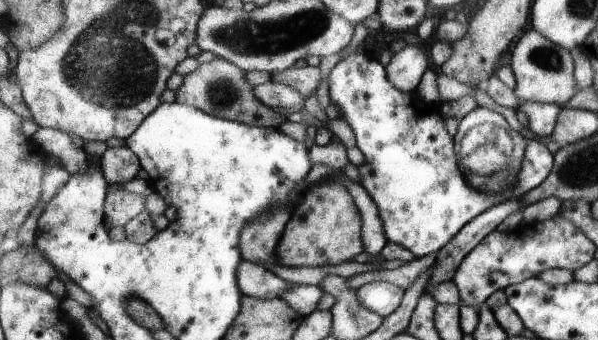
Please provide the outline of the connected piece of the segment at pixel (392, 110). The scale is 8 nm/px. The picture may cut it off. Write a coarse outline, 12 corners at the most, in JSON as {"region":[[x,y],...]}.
{"region":[[361,51],[331,101],[388,243],[417,258],[554,170],[529,136],[518,183],[479,190],[439,104]]}

